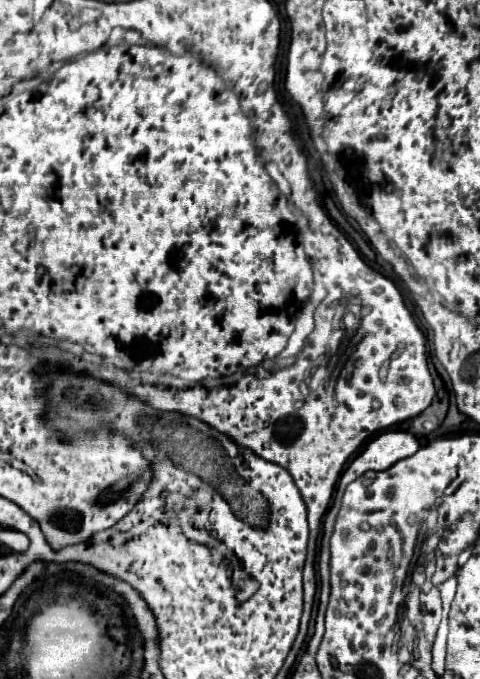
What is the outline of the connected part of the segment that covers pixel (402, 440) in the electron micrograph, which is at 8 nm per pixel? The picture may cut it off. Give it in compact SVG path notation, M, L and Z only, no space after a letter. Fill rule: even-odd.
M389 429L378 434L376 438L372 438L368 446L364 448L364 452L358 454L341 474L331 507L325 515L322 526L334 526L341 507L341 498L352 480L356 480L368 470L386 470L398 460L412 456L418 448L420 444L416 436L409 431Z

